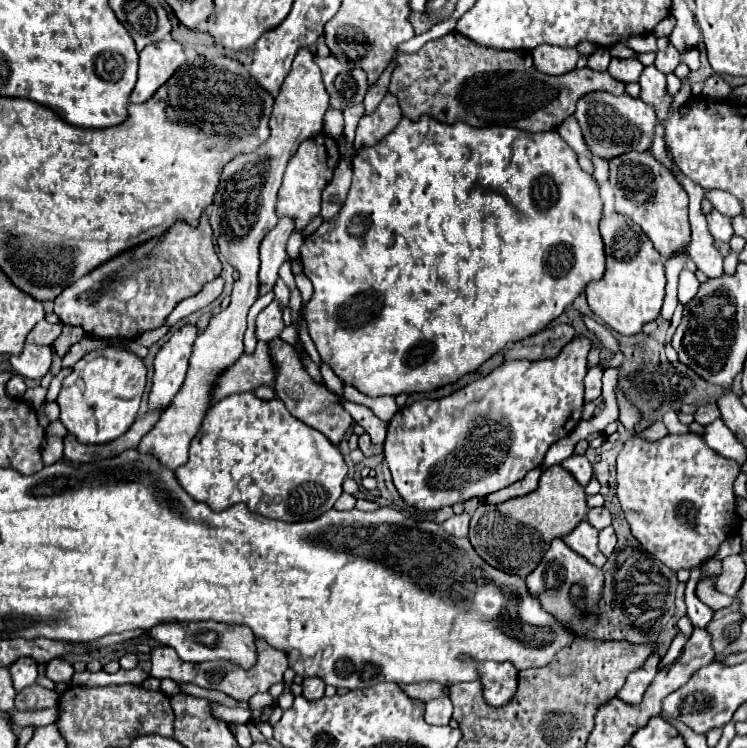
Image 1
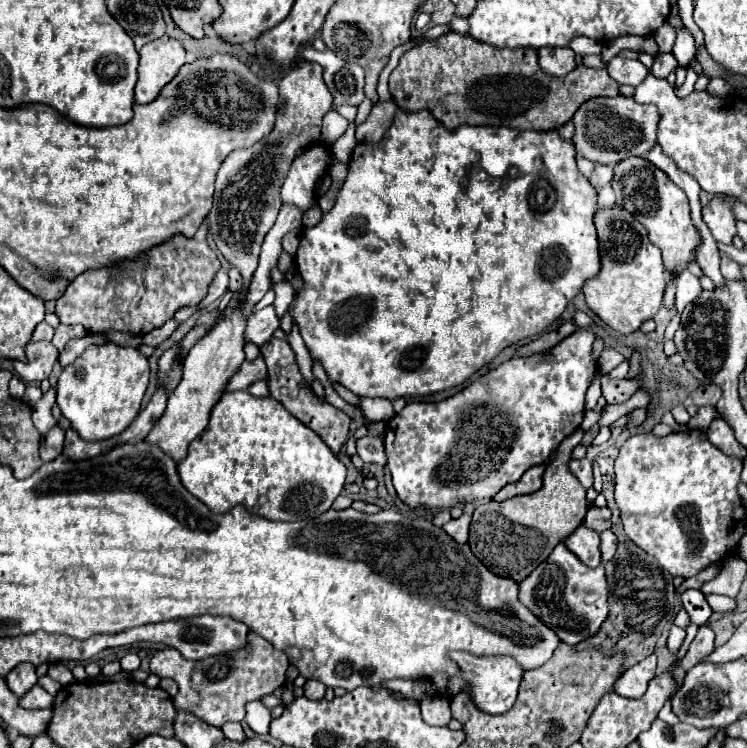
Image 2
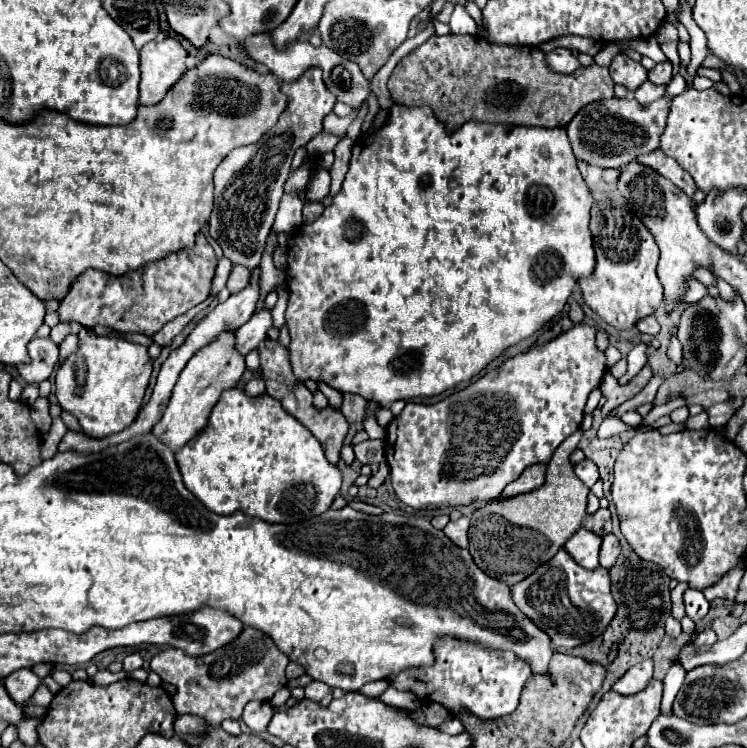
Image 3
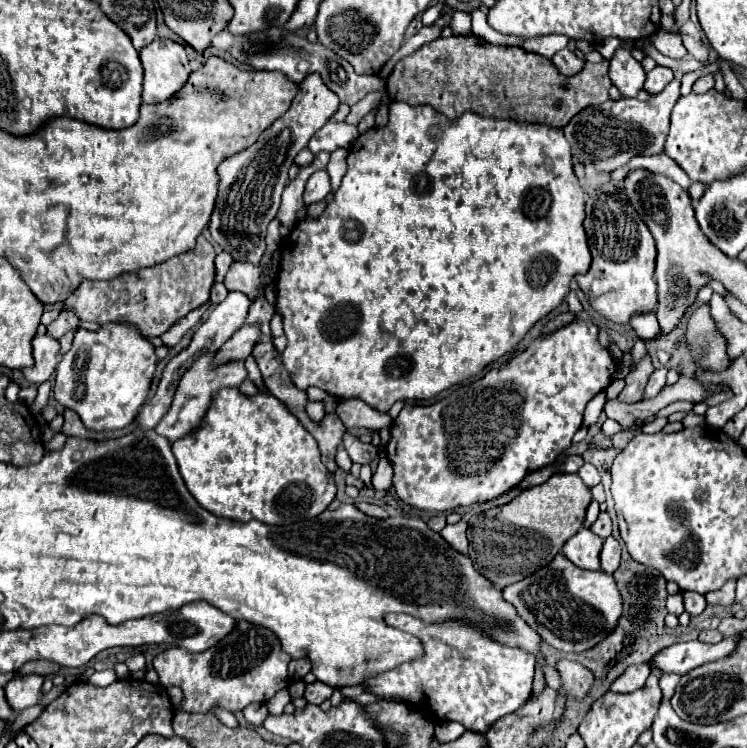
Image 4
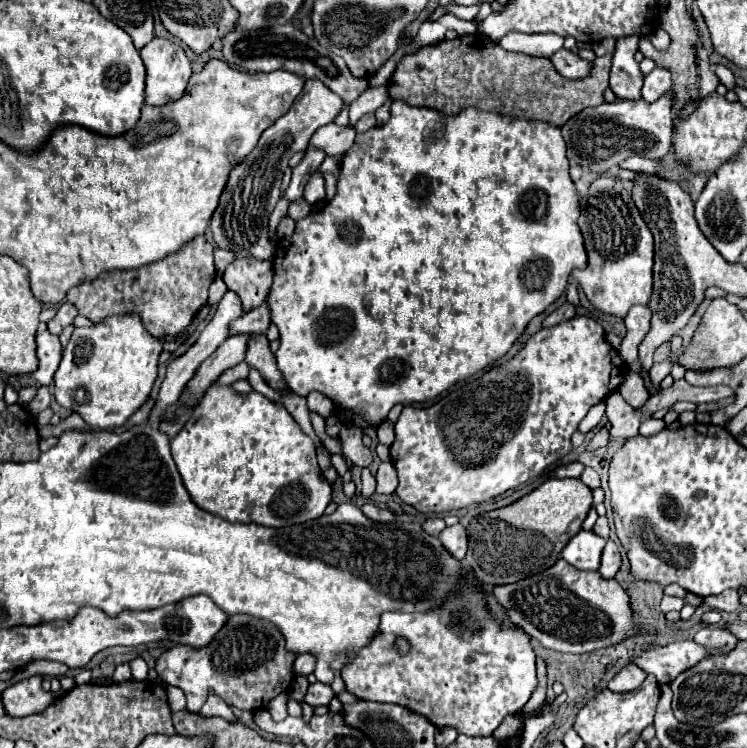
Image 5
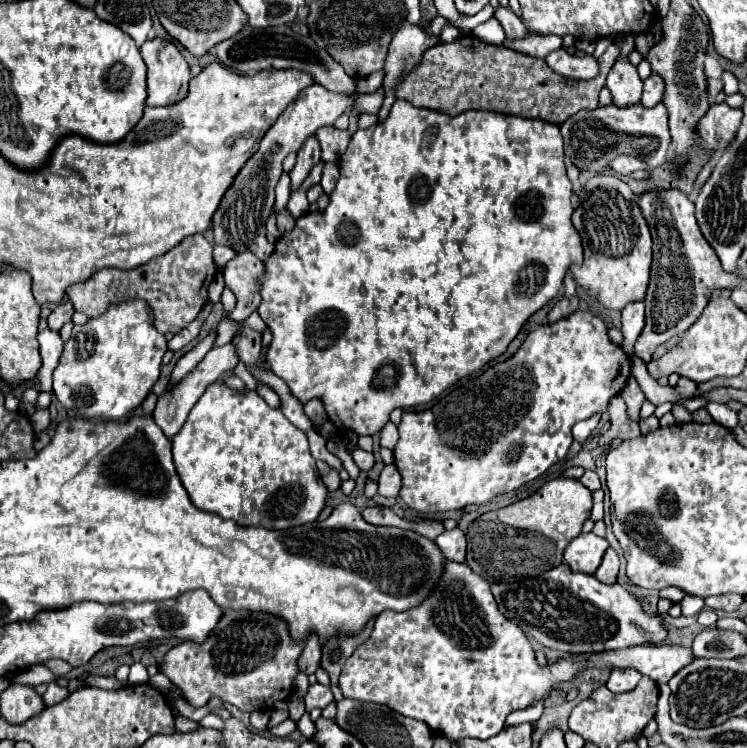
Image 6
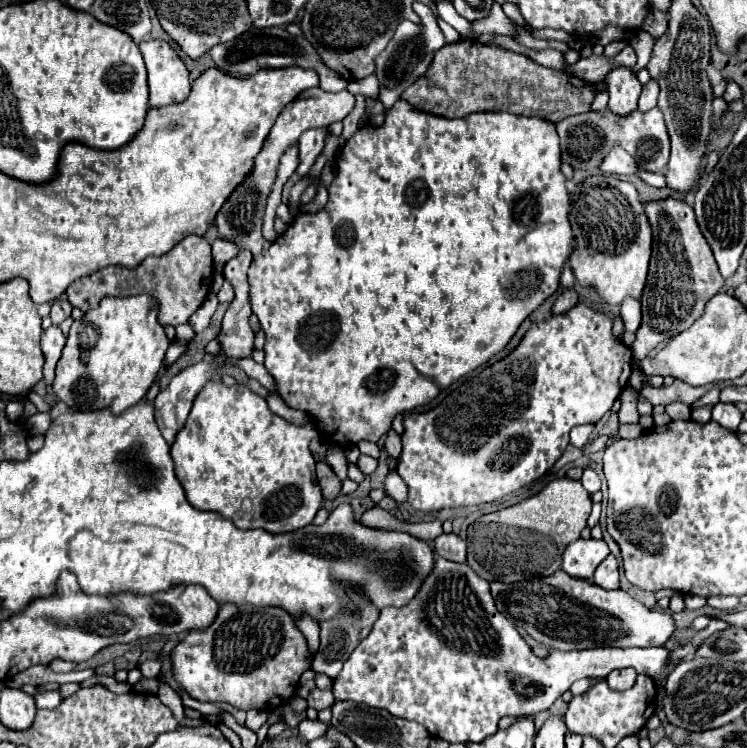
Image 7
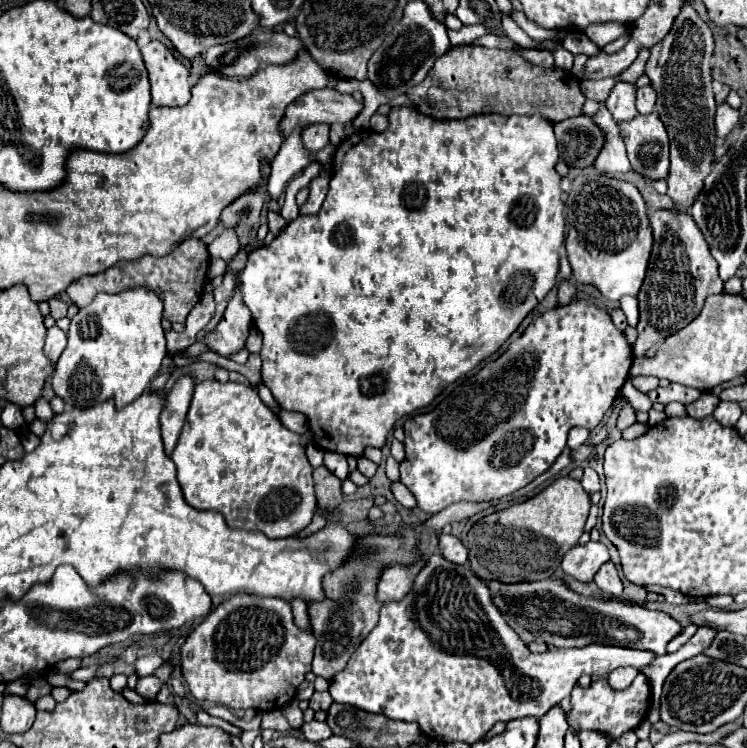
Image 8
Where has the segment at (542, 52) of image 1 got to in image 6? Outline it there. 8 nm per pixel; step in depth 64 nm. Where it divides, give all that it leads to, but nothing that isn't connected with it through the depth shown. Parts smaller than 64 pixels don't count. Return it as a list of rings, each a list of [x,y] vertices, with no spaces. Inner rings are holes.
[[[564,48],[550,52],[544,62],[562,76],[576,78],[576,80],[592,80],[596,76],[596,58],[594,56],[572,56]]]

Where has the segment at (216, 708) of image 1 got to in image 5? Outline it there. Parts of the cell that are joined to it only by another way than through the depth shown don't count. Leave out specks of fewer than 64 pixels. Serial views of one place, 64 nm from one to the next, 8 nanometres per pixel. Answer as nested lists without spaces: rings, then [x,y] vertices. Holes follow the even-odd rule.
[[[232,614],[228,616],[224,628],[214,636],[214,640],[208,646],[204,648],[174,646],[156,660],[156,670],[158,670],[158,676],[166,684],[178,686],[184,692],[190,712],[198,712],[210,692],[220,696],[228,706],[236,706],[240,710],[252,712],[252,710],[260,710],[260,706],[268,708],[272,698],[276,698],[282,692],[288,692],[290,682],[294,680],[294,668],[292,668],[294,660],[296,660],[296,654],[286,650],[284,636],[278,630],[278,626],[274,626],[268,620],[248,616],[248,614]]]

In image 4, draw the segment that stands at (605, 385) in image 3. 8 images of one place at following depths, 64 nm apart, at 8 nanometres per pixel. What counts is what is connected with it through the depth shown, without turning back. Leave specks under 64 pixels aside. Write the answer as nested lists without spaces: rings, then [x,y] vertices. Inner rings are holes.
[[[646,354],[632,372],[628,372],[628,376],[624,378],[626,380],[626,386],[624,390],[620,392],[620,400],[622,402],[640,402],[644,398],[644,386],[648,382],[648,376],[654,372],[654,366],[650,362],[650,356]]]

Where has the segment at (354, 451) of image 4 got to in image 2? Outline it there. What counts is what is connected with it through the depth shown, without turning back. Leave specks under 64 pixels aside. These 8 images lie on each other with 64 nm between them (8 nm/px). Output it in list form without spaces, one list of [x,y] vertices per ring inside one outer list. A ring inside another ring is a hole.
[[[364,436],[356,442],[356,450],[358,450],[358,456],[362,458],[362,462],[370,464],[380,464],[384,466],[386,464],[386,458],[384,458],[384,442],[382,438],[378,436]]]

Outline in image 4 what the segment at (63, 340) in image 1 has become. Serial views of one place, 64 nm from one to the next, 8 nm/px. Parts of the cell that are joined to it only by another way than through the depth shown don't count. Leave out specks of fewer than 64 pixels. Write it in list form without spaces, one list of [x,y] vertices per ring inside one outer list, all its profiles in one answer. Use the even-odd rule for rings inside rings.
[[[62,310],[60,316],[48,326],[48,334],[52,338],[62,338],[68,330],[76,330],[78,328],[78,316],[72,310]]]

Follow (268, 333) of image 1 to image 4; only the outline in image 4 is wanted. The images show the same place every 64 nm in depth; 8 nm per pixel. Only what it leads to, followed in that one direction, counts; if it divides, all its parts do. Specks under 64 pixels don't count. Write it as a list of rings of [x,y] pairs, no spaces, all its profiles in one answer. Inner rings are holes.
[[[244,324],[240,330],[232,334],[232,338],[214,354],[212,364],[226,364],[226,362],[236,362],[236,360],[246,360],[252,352],[252,346],[260,338],[260,328],[258,326],[248,326]]]

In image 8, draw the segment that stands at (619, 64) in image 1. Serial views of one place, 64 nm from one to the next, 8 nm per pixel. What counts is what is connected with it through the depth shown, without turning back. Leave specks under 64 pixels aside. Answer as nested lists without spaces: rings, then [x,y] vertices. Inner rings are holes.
[[[618,82],[608,100],[606,100],[606,106],[614,118],[614,122],[626,122],[626,120],[632,120],[638,112],[636,112],[636,86],[634,84],[626,84],[626,82]]]

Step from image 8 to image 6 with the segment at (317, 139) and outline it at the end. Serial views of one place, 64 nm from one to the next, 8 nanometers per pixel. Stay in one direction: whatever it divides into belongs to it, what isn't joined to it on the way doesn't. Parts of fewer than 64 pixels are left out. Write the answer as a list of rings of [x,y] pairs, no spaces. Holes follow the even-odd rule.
[[[312,134],[310,138],[306,138],[306,142],[302,144],[302,148],[298,150],[298,160],[294,170],[290,172],[292,178],[292,190],[296,190],[302,180],[308,176],[308,172],[312,170],[312,166],[316,166],[320,162],[320,144],[316,140],[316,136]]]

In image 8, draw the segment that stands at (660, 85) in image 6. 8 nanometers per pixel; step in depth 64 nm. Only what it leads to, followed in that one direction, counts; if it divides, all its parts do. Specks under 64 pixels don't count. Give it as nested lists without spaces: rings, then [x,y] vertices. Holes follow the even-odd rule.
[[[652,86],[636,88],[636,108],[640,114],[650,114],[656,104],[656,92],[652,92]]]

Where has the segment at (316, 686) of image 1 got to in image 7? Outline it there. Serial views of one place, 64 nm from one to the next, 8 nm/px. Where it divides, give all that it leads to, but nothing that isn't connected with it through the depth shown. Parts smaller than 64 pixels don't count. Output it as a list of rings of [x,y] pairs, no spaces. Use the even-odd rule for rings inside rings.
[[[314,688],[308,696],[308,706],[314,708],[314,710],[324,710],[324,708],[330,708],[334,704],[334,696],[330,690],[318,690]]]

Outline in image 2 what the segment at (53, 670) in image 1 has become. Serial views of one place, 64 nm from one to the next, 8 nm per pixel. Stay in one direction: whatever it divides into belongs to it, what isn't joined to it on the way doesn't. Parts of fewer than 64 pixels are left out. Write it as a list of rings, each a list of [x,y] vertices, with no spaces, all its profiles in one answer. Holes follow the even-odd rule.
[[[50,664],[50,668],[48,668],[48,676],[54,678],[56,682],[60,682],[62,686],[68,686],[68,684],[74,682],[72,672],[70,672],[64,664]]]

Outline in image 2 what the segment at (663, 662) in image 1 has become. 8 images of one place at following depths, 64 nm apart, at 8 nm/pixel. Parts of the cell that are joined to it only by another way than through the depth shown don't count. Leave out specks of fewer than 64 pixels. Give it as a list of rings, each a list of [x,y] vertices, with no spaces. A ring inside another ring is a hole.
[[[673,625],[669,631],[667,646],[672,654],[677,655],[686,636],[685,630]]]

